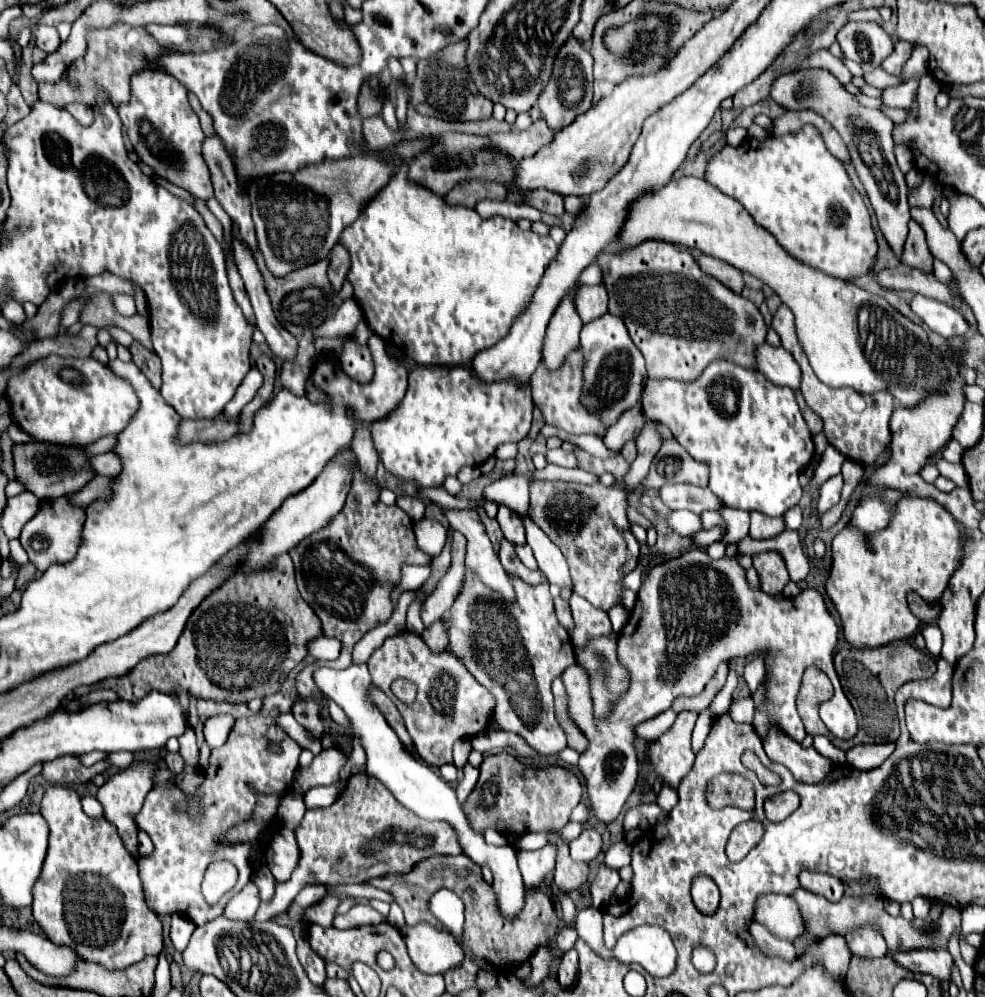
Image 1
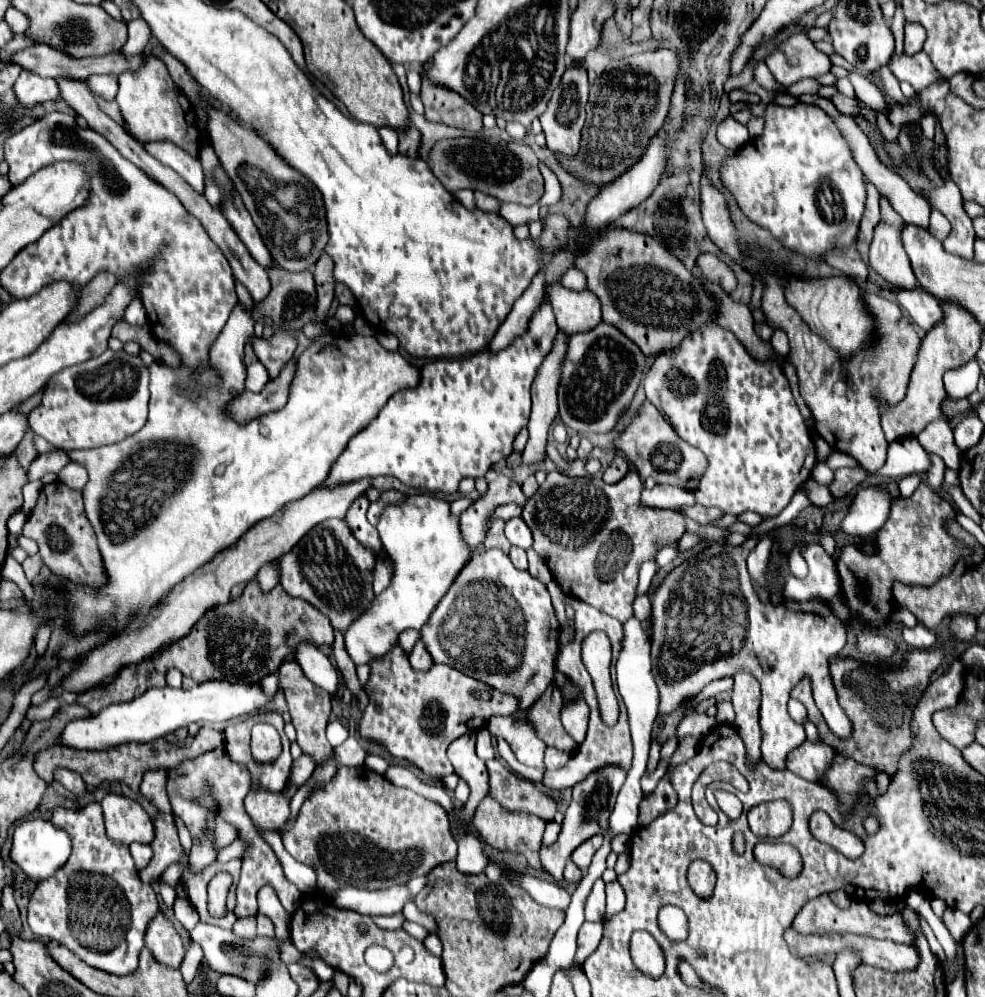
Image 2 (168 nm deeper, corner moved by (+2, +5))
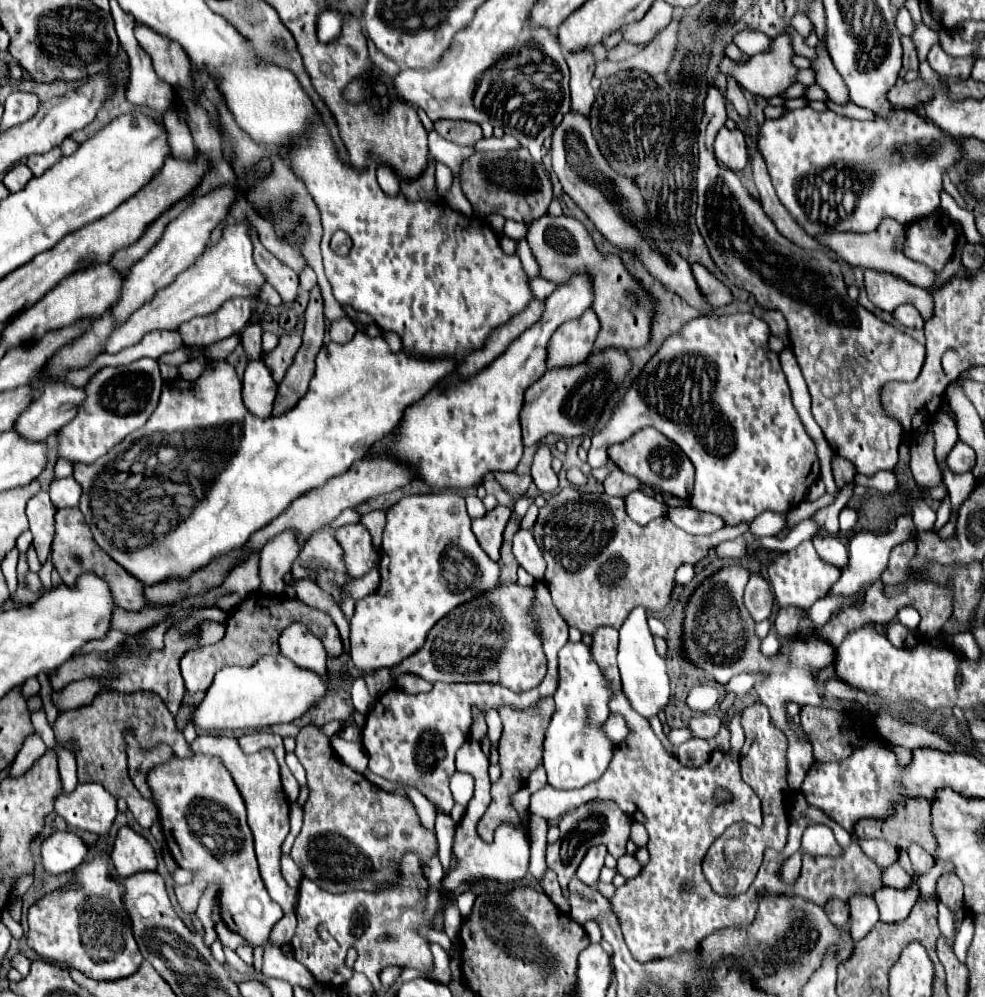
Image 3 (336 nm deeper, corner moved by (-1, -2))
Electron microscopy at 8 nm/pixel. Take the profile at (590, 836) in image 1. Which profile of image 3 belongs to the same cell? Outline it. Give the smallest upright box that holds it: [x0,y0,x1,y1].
[577,845,607,887]

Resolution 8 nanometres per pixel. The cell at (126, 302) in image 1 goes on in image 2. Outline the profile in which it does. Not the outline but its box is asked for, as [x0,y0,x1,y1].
[124,298,148,326]

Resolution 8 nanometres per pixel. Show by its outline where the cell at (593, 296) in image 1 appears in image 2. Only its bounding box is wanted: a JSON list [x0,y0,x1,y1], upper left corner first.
[548,284,602,336]

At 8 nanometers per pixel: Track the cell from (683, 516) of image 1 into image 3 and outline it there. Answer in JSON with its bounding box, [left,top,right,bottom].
[749,511,789,537]

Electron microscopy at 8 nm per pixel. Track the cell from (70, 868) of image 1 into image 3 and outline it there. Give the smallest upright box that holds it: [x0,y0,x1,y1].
[27,853,143,981]

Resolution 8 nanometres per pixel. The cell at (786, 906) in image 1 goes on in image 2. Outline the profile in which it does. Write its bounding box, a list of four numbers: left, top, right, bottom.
[792,894,918,944]

